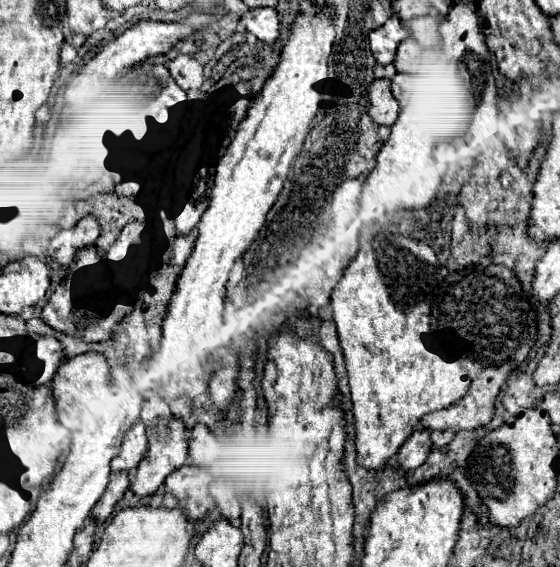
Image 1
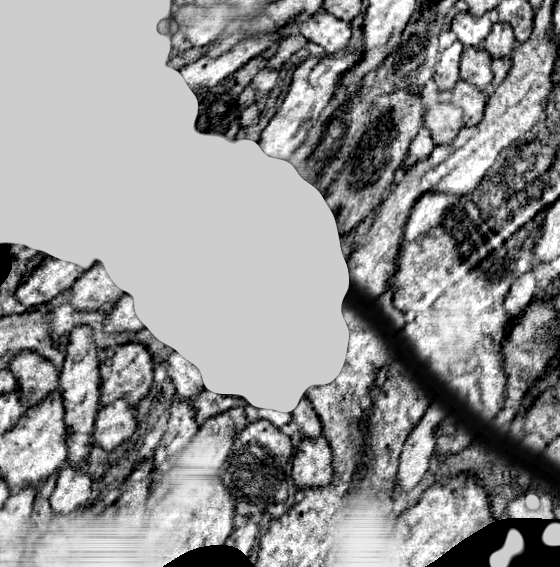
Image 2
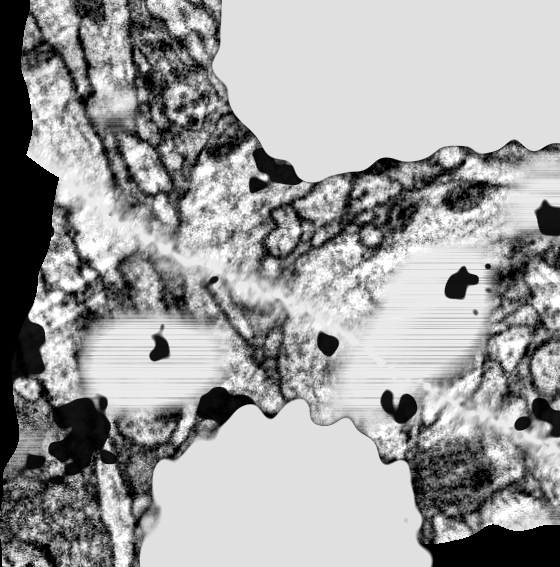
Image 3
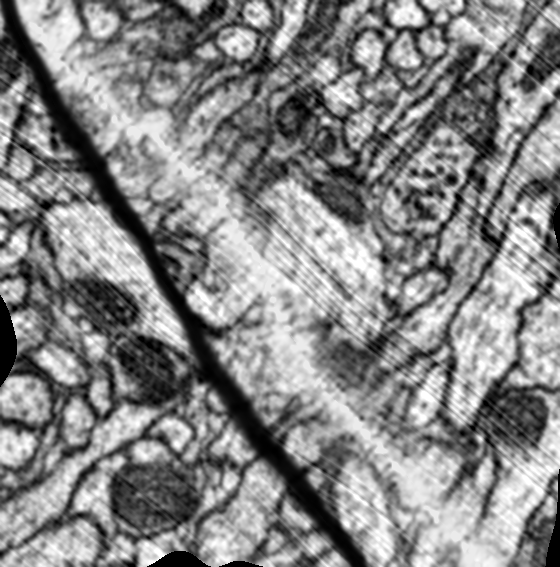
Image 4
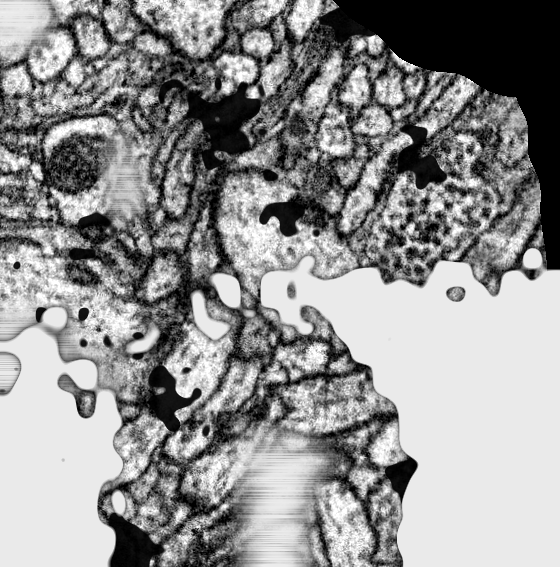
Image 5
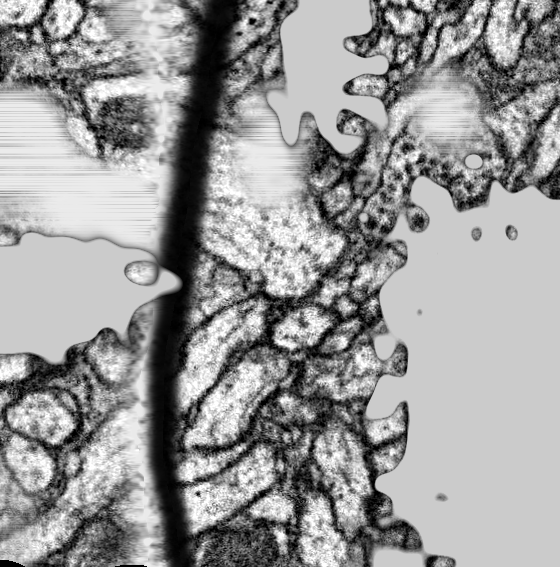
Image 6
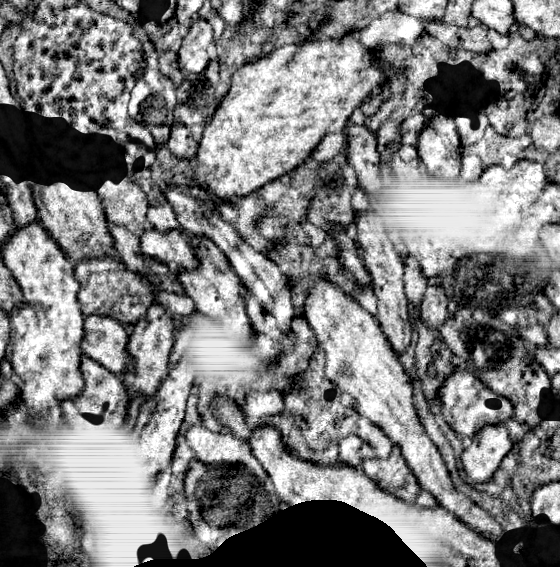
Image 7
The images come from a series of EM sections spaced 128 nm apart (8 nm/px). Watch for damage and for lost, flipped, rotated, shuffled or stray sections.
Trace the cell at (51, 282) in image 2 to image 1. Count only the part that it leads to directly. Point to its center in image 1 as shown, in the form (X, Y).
(18, 285)

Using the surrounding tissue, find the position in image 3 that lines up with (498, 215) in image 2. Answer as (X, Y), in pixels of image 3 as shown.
(194, 136)

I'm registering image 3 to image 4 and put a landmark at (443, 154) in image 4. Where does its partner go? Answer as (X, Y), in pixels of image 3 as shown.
(160, 58)

